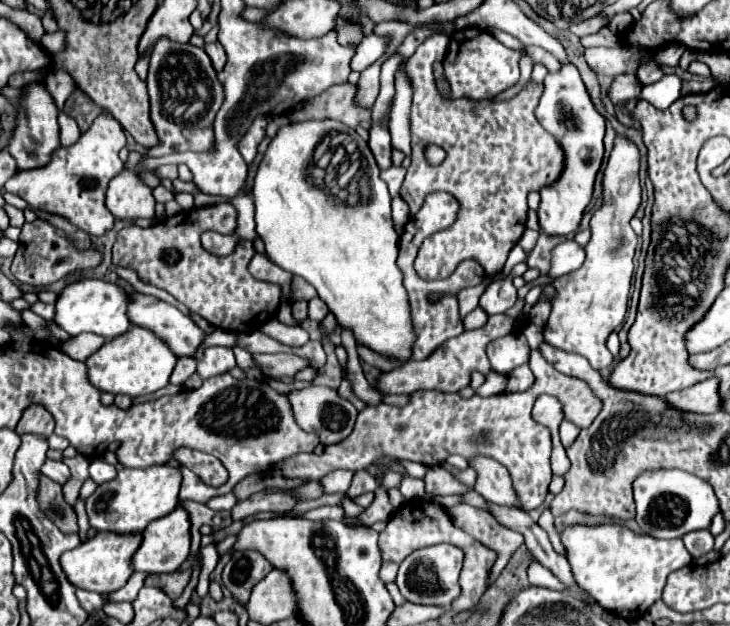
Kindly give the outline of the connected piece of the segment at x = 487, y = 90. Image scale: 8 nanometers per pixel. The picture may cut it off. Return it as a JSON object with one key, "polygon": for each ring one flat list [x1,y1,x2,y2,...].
{"polygon":[[467,27,459,29,451,35,447,55,443,59,443,69,445,77,451,85,453,97,457,95,471,95,471,99,491,99,493,95,509,89,519,81,519,61,523,55,529,55,534,63,543,63,549,73,557,73,561,69,561,63,543,51,541,47,526,46,523,51,509,49,501,45,489,31,477,29,477,27]]}

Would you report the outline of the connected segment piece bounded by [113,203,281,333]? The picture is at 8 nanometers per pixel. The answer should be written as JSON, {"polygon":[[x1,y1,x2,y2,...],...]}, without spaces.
{"polygon":[[231,203,193,207,175,217,157,221,147,229,129,225,117,233,117,241,113,245,113,265,133,269,141,281,165,289,179,303,189,307,191,313,201,315,213,327,233,333,251,333,261,329,261,325,267,323,279,307,281,287,257,281,249,275,247,263,255,253,251,241,239,241,237,251,217,257,201,247,199,235,203,229,233,235,237,229,235,207]]}

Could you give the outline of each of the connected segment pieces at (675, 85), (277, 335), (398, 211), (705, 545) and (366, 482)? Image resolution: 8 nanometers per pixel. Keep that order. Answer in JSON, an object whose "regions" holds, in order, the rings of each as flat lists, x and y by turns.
{"regions":[[[665,75,661,81,653,85,645,85,639,99,649,101,657,109,665,109,681,97,681,87,683,87,683,79,679,75]],[[275,323,271,327,271,337,289,345,289,347,295,347,295,349,309,341,309,333,303,327,287,327,281,323]],[[401,197,393,199,393,225,405,225,409,219,409,207]],[[699,529,699,531,687,533,683,537,683,543,685,543,691,559,695,561,713,549,713,535,709,529]],[[361,469,361,471,355,471,347,495,349,495,349,499,353,499,353,497,357,497,357,495,361,495,365,491,375,491,375,489,377,489,375,477,367,469]]]}

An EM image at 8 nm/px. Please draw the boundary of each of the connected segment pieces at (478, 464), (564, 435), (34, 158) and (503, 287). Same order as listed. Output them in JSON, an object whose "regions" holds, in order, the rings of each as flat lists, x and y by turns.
{"regions":[[[477,455,473,457,473,461,469,461,469,467,477,471,477,481,473,489,479,495,483,495,487,501,497,505,519,505,505,465,501,465,491,457]],[[563,421,561,423,561,441,563,441,563,447,569,447,577,439,579,433,581,433,581,427,577,427,577,425,569,423,569,421]],[[31,81,23,85,21,97,11,101,17,109,15,117,15,129,9,139,9,153,13,153,17,167,19,169,37,169,41,165,49,163,49,153,57,149,59,145,59,125,57,125,57,115,59,109,55,105,55,99,47,91,47,87,41,81]],[[505,279,505,281,491,283,485,289,485,293,479,299,479,305,489,315,495,315,495,313,505,313,509,307,515,305,515,301,517,301,517,289,513,287,511,279]]]}

